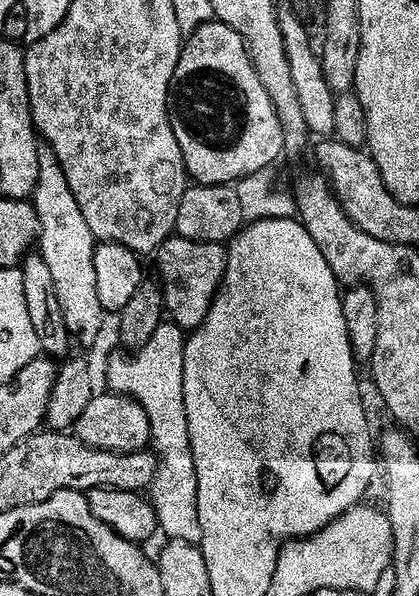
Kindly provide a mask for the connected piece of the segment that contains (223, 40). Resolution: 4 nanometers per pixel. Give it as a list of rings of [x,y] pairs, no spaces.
[[[215,19],[198,27],[183,42],[178,67],[172,76],[168,117],[172,120],[174,139],[178,139],[178,147],[182,147],[189,178],[197,185],[235,186],[243,177],[272,169],[275,161],[286,153],[278,111],[266,87],[262,87],[262,79],[258,79],[258,71],[254,71],[242,35]]]

